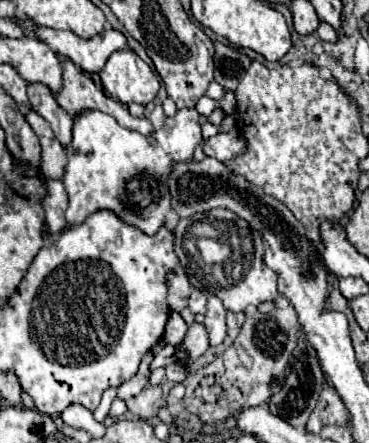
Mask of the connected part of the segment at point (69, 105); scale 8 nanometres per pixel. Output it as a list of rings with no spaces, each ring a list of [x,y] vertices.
[[[63,58],[63,86],[57,92],[57,102],[63,110],[77,114],[79,110],[101,110],[105,114],[111,114],[121,126],[137,130],[141,134],[151,132],[151,122],[145,118],[133,118],[125,104],[109,98],[101,86],[93,82],[93,78],[77,68],[69,58]]]

